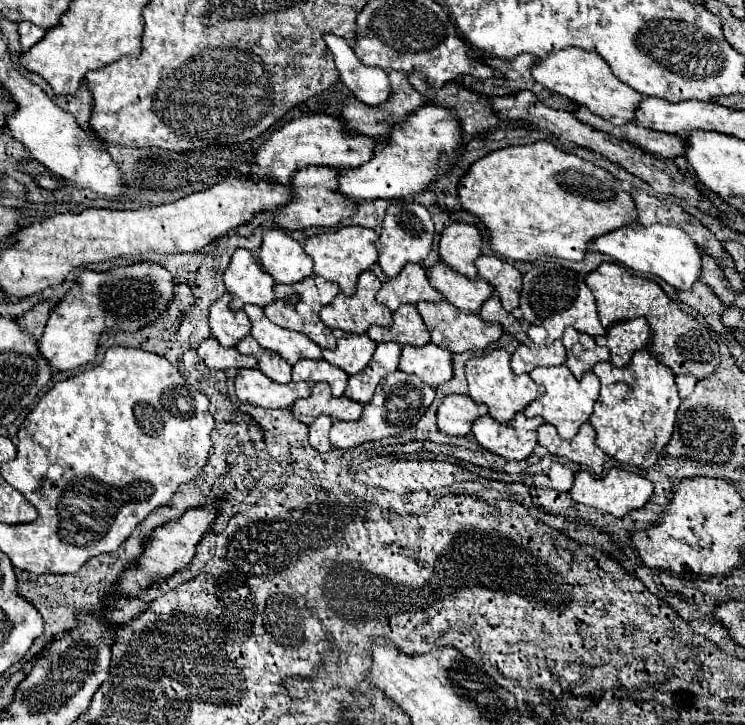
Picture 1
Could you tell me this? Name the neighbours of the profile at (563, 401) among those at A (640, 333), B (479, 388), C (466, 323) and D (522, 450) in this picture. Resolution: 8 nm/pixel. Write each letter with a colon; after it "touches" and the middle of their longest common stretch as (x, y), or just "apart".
A: apart
B: touches (537, 383)
C: apart
D: touches (526, 415)

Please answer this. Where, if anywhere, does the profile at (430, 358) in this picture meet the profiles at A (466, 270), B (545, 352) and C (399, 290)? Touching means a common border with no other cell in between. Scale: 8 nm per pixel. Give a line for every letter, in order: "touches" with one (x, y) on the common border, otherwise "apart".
A: apart
B: apart
C: apart

